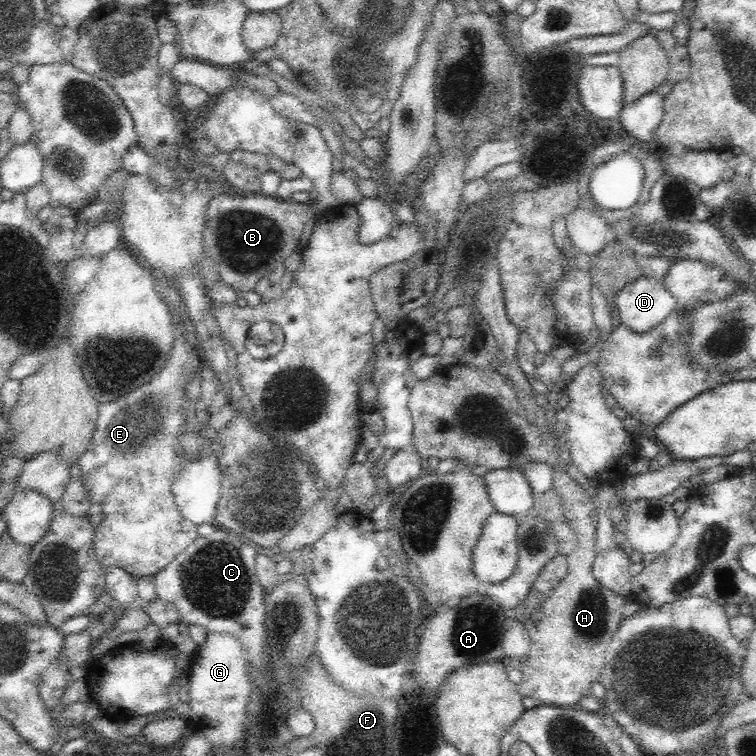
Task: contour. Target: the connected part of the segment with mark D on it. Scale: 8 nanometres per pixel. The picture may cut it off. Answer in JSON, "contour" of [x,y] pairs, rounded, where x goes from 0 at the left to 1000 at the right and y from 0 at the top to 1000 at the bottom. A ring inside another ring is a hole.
{"contour":[[[844,365],[823,380],[812,394],[812,405],[817,409],[816,427],[825,429],[837,439],[858,439],[868,434],[882,418],[897,409],[907,410],[906,405],[896,399],[889,388],[878,378],[874,368],[854,368]]]}

